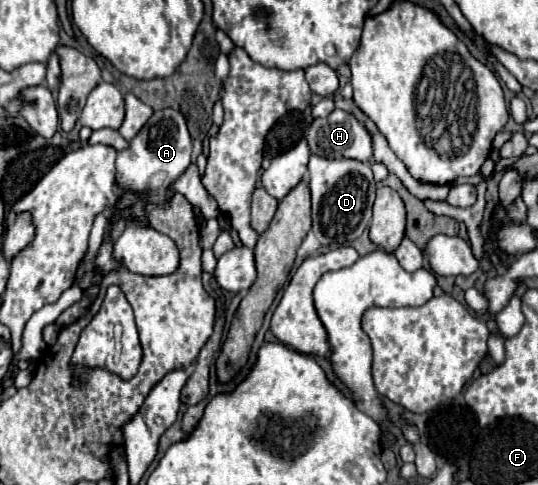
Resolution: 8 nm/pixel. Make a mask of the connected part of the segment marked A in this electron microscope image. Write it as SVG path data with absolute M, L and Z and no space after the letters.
M165 108L153 112L141 132L129 142L129 148L117 156L117 182L123 190L149 192L149 202L163 202L171 196L167 186L179 178L191 164L191 136L181 112Z

